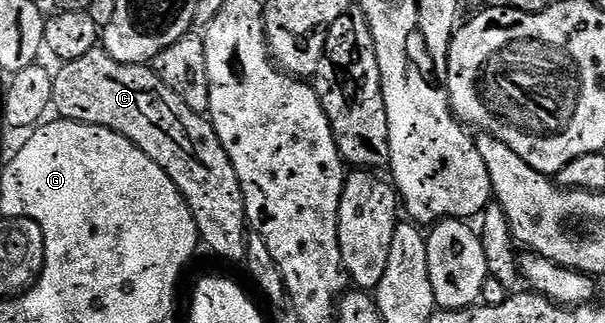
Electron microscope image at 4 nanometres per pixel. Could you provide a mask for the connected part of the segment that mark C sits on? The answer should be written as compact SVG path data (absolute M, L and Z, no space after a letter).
M95 49L61 66L53 76L53 110L63 119L107 127L128 137L168 173L186 198L201 242L222 259L245 260L248 224L242 186L209 118L180 101L149 66L123 62L109 50Z

